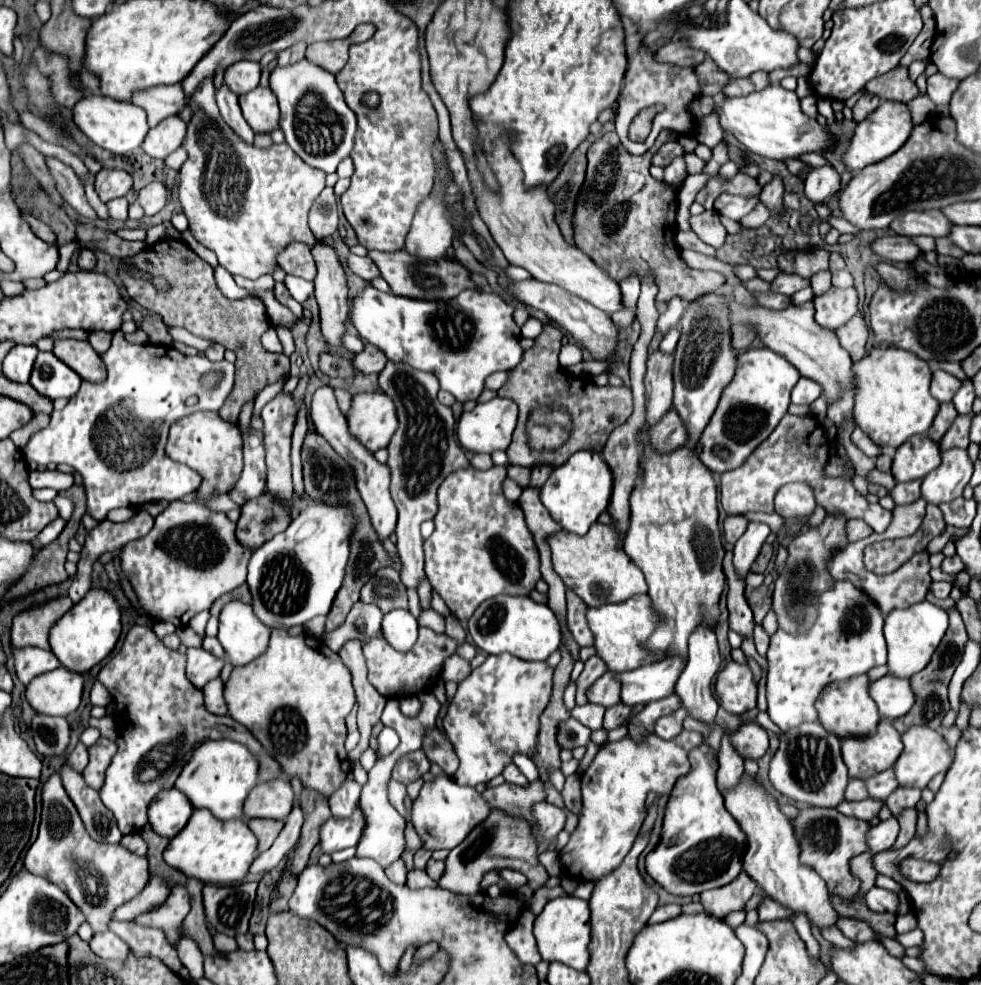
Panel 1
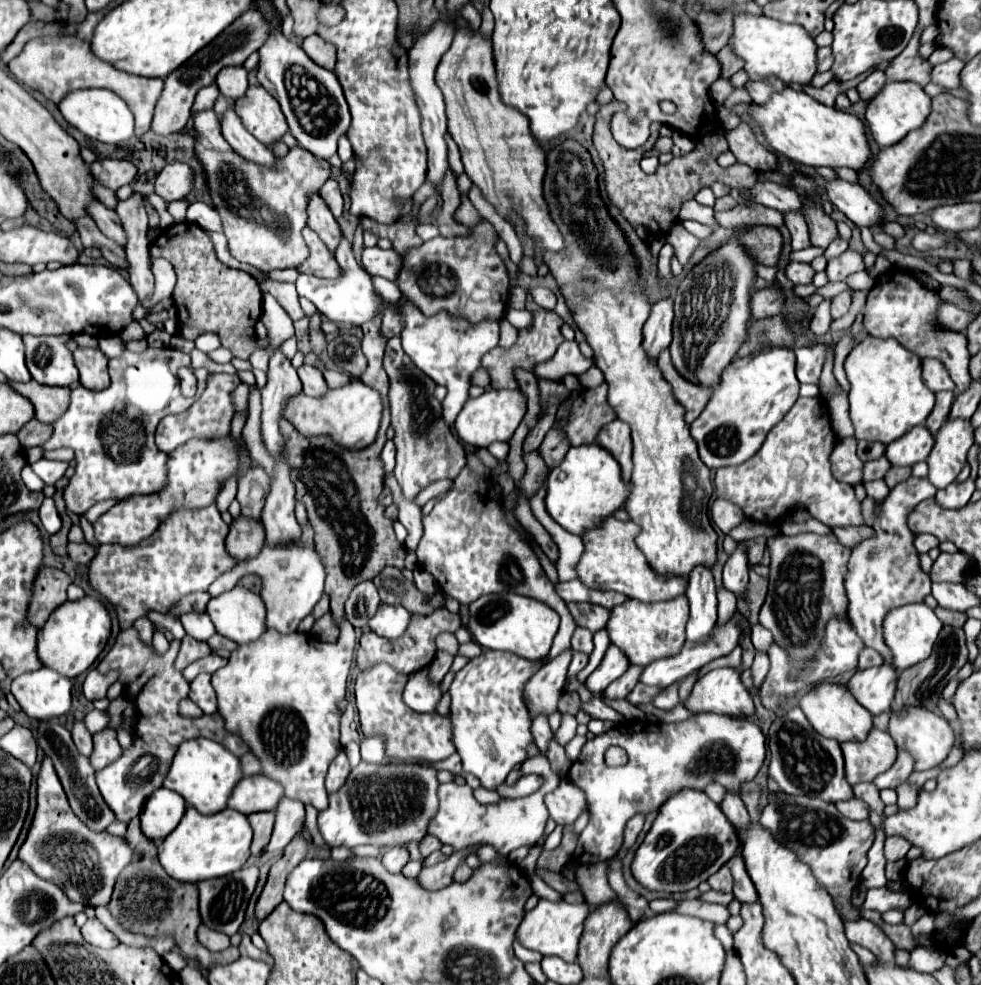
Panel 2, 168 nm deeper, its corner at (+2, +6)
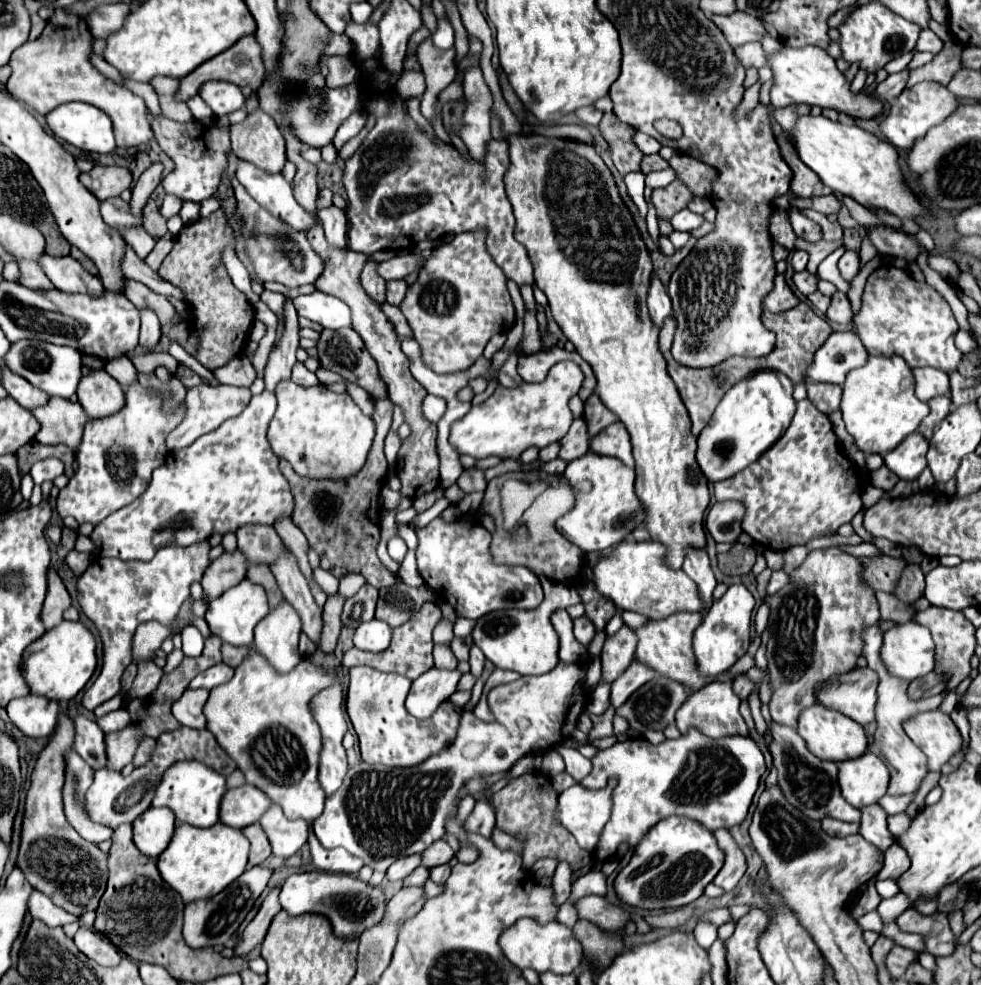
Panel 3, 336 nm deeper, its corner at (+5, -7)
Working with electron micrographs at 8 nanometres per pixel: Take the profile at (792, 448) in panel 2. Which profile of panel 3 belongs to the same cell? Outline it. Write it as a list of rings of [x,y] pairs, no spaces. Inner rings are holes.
[[[809,399],[797,403],[797,411],[789,429],[767,453],[763,453],[755,463],[751,463],[737,475],[715,483],[715,499],[741,501],[745,505],[745,517],[741,523],[743,531],[751,535],[757,543],[775,551],[803,545],[811,537],[837,533],[841,525],[851,523],[851,519],[863,509],[859,475],[855,473],[851,461],[843,455],[829,417],[817,411],[817,407]]]

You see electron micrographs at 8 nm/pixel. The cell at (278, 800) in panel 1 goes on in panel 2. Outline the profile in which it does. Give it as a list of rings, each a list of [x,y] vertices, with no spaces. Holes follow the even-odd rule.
[[[256,774],[242,778],[242,782],[234,786],[234,794],[230,796],[228,806],[248,816],[252,812],[274,810],[274,806],[282,796],[284,792],[278,782],[266,778],[264,774]]]

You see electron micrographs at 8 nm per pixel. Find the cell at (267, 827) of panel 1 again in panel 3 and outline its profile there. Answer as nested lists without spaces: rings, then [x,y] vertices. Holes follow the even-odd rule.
[[[259,823],[249,825],[243,829],[243,835],[249,839],[251,843],[251,853],[249,853],[249,867],[257,867],[261,865],[269,855],[271,855],[271,845],[269,839],[263,831],[263,827]]]

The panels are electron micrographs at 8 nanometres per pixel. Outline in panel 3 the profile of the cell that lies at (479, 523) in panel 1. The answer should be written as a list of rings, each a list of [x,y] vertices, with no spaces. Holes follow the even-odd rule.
[[[463,515],[455,521],[437,517],[427,527],[417,529],[417,569],[427,587],[453,605],[459,617],[479,619],[497,609],[535,609],[543,601],[543,589],[527,567],[501,565],[491,555],[491,533],[473,517]]]

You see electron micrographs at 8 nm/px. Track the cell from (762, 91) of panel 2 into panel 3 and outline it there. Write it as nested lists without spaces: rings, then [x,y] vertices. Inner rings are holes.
[[[781,107],[781,109],[773,109],[773,119],[781,125],[781,129],[783,131],[789,131],[791,127],[795,127],[795,119],[799,117],[799,115],[803,115],[803,113],[809,113],[809,109],[805,107],[805,109],[801,109],[801,111],[795,111],[795,109],[791,109],[791,107]]]

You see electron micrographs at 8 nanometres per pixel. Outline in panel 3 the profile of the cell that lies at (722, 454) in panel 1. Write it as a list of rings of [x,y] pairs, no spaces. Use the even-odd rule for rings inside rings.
[[[757,371],[733,385],[697,437],[697,463],[709,481],[723,481],[759,459],[791,425],[795,415],[793,381],[781,371]]]

